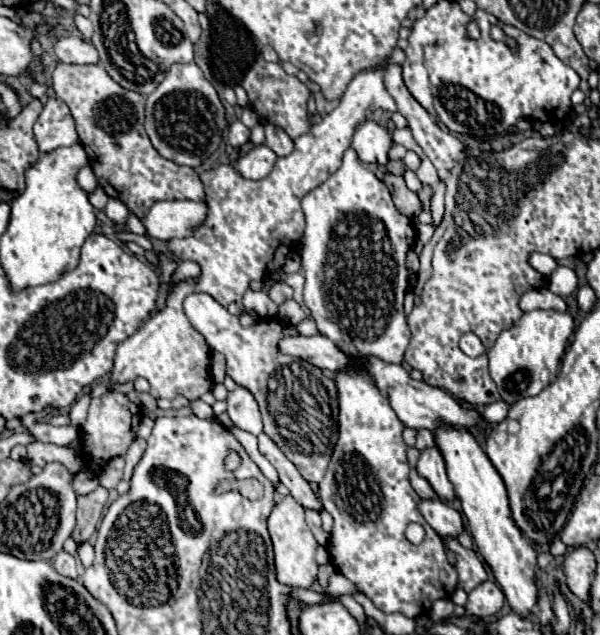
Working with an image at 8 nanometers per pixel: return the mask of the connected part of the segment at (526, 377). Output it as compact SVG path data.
M530 311L530 313L524 313L524 317L512 329L502 331L490 349L486 350L480 339L471 332L462 335L459 347L471 357L488 355L490 377L494 379L502 401L506 401L508 405L514 405L524 397L538 395L544 387L556 381L558 365L572 333L574 333L574 319L570 313Z

